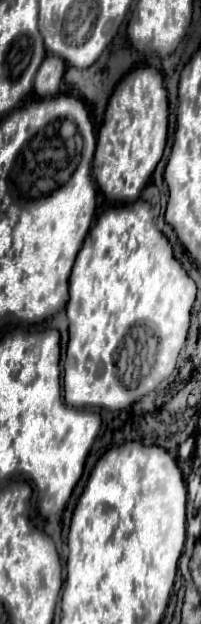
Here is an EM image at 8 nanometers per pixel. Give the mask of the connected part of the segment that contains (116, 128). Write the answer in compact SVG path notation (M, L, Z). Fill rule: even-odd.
M138 66L122 76L108 100L104 122L98 130L92 176L100 192L120 204L130 204L148 184L162 158L168 132L168 98L162 72L156 66Z

